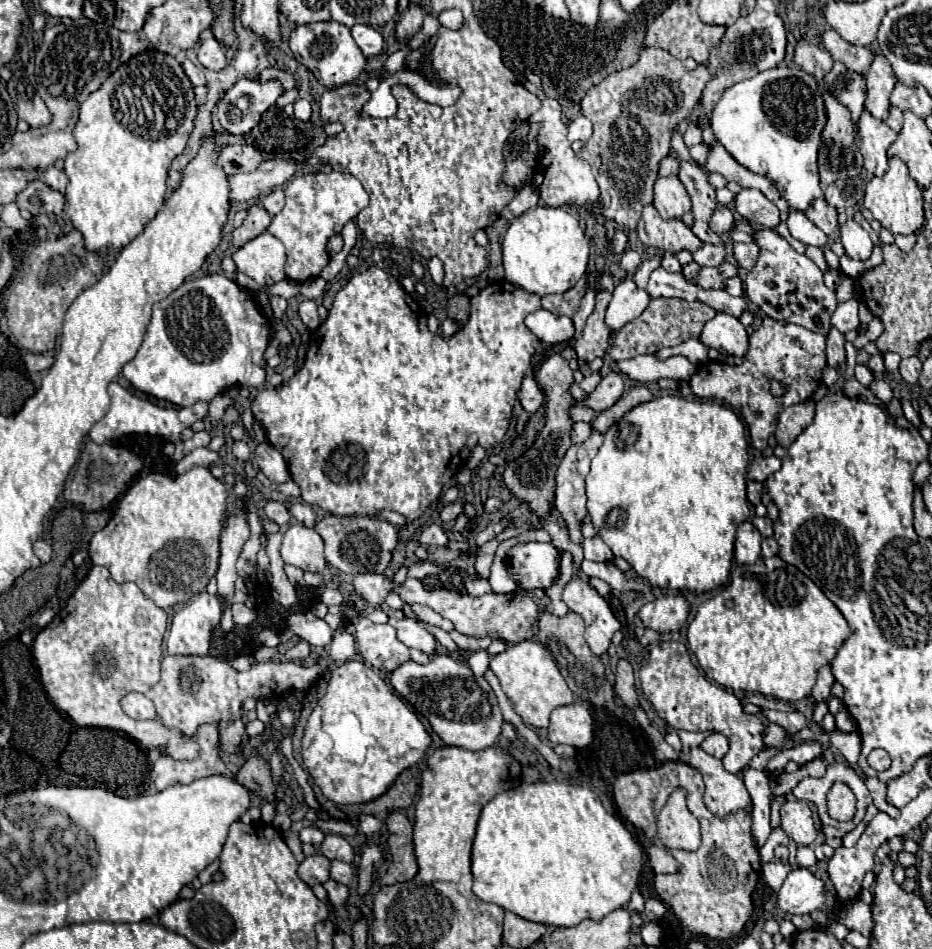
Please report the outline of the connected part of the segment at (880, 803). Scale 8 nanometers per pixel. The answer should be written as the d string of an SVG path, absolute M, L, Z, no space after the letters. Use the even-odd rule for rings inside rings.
M862 776L862 780L864 780L864 784L868 786L868 790L870 790L872 798L874 798L874 806L880 812L886 812L892 818L898 818L900 816L900 810L896 806L892 806L892 804L886 802L886 784L882 780L874 778L874 776L872 778L870 776Z

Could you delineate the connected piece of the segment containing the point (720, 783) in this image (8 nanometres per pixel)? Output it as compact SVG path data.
M702 748L690 750L690 766L694 766L706 784L704 804L714 816L726 818L738 810L752 808L752 798L738 774L724 770L722 760L708 756Z

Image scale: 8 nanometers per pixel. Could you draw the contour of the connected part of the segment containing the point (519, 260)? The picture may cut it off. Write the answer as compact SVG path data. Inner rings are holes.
M536 206L512 220L502 240L502 252L506 280L526 292L546 296L566 292L580 280L588 266L590 246L580 222L568 210Z

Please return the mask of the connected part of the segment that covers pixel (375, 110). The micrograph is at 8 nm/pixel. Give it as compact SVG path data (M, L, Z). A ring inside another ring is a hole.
M382 84L378 86L376 92L372 92L372 98L364 106L364 116L374 116L374 118L388 118L396 114L396 100L390 94L390 86Z

